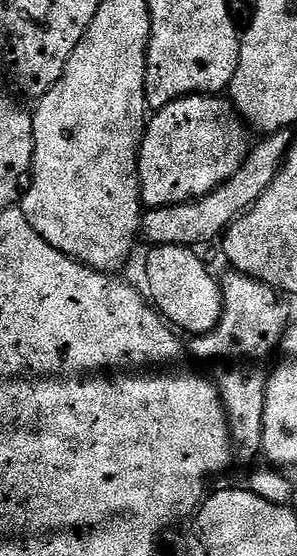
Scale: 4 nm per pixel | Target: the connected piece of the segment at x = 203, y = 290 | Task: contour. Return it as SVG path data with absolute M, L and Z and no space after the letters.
M163 246L154 247L150 252L153 253L145 260L145 280L149 283L147 296L153 307L174 329L182 333L189 332L190 337L213 332L223 314L218 277L209 273L208 266L196 256L198 253L192 248Z

